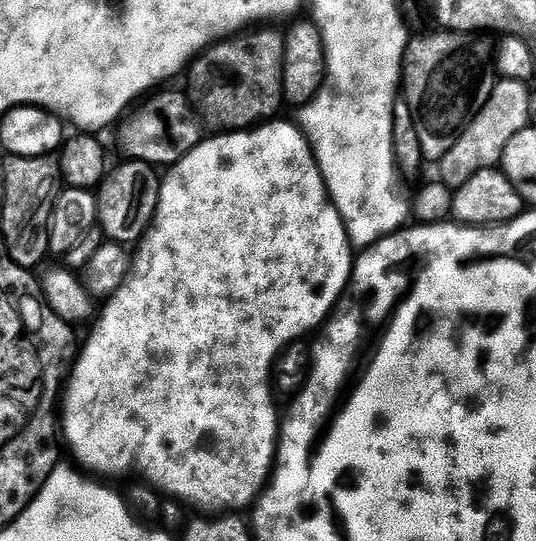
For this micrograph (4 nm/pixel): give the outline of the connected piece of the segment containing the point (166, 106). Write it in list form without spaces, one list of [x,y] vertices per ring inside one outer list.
[[[172,88],[161,89],[147,100],[141,101],[118,126],[120,146],[128,153],[125,155],[138,162],[148,162],[154,168],[175,166],[202,141],[202,122],[190,105],[187,93],[180,91],[179,94],[176,90],[168,89]]]

